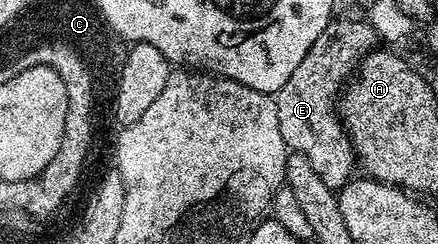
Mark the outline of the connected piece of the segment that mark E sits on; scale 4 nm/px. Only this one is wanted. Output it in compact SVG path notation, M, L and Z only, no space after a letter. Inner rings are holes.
M336 17L325 32L313 40L313 48L305 52L305 60L297 64L293 76L289 76L289 80L285 80L282 88L273 95L277 124L281 124L281 136L288 151L305 156L305 160L313 164L313 172L317 172L317 176L321 176L323 183L333 191L351 181L357 166L351 139L337 113L337 95L363 55L371 53L376 46L375 30L370 21Z

